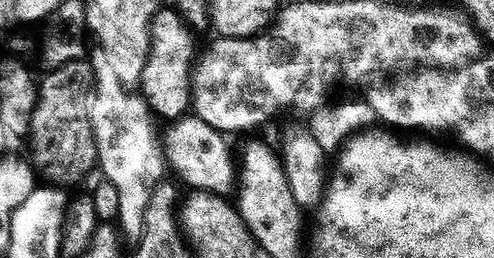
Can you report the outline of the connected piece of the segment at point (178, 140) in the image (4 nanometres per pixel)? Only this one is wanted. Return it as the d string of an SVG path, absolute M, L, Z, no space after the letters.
M185 114L179 119L171 121L171 123L167 125L167 127L169 127L168 133L163 133L162 136L162 147L164 149L164 159L166 161L167 167L171 169L171 171L173 168L173 170L176 171L177 174L180 175L181 178L189 184L187 186L189 189L199 190L202 192L214 192L217 194L228 194L228 191L230 191L232 188L232 183L234 183L236 180L236 168L234 165L232 165L232 152L230 149L228 149L227 144L224 142L224 140L226 140L225 133L219 132L217 128L211 128L209 124L207 124L206 122L202 122L202 118L198 118L194 114Z

